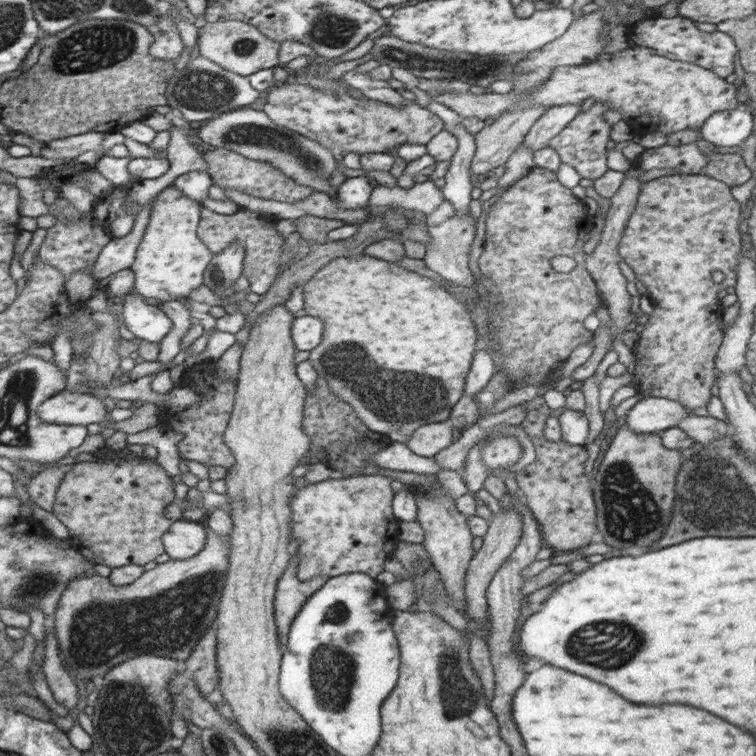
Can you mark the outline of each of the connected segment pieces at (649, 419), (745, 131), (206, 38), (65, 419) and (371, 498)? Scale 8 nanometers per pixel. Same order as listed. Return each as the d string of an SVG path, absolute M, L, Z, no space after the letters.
M642 398L638 403L634 404L623 418L619 421L619 426L626 426L627 430L636 434L642 433L659 433L668 429L677 427L678 422L692 415L690 410L686 410L680 402L670 400L668 398Z
M746 109L716 111L702 125L700 136L717 147L739 146L753 132L753 114Z
M241 20L207 22L198 32L198 52L204 58L243 77L280 64L281 43L268 38L258 27Z
M62 389L36 407L41 422L58 425L82 425L110 418L104 402L96 396Z
M367 474L367 475L356 475L343 479L327 479L320 481L319 483L308 484L303 488L298 488L296 494L290 502L290 509L292 509L292 545L290 550L292 552L291 559L296 559L298 564L298 578L300 581L306 581L312 579L312 577L318 575L326 575L327 577L335 577L338 575L348 574L350 572L364 573L370 575L373 579L384 571L385 560L394 554L394 549L399 543L399 528L400 522L393 515L391 502L393 501L393 495L395 494L392 490L392 478L383 476L382 474Z

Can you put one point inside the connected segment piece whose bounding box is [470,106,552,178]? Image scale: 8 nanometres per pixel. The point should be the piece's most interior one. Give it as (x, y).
(495, 142)

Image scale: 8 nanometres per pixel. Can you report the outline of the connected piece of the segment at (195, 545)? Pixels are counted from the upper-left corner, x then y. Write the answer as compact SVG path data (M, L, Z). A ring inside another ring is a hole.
M174 521L164 534L165 552L174 560L188 560L205 546L205 524L196 521Z

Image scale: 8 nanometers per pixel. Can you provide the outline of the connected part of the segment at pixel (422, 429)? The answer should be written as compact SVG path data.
M448 419L440 423L416 427L405 445L414 451L414 454L433 457L450 446L453 440L453 424Z

